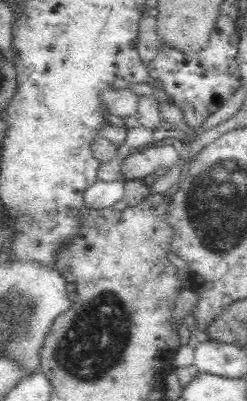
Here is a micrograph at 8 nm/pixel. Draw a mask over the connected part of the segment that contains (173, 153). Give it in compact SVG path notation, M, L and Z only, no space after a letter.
M155 143L154 147L148 146L140 152L123 153L119 176L123 181L143 181L150 173L171 168L179 159L178 152L172 145Z

